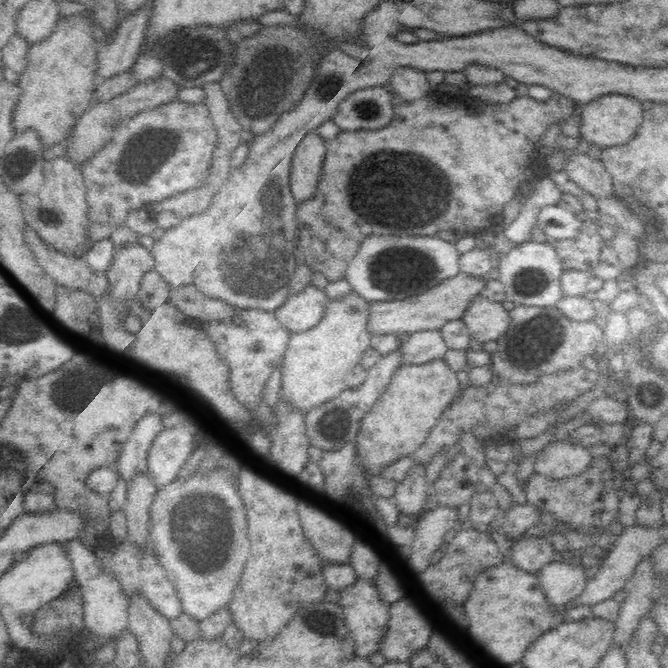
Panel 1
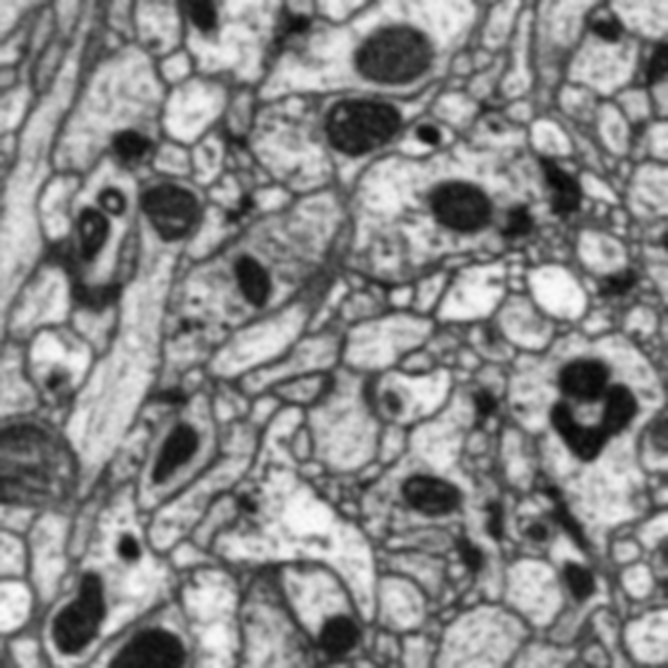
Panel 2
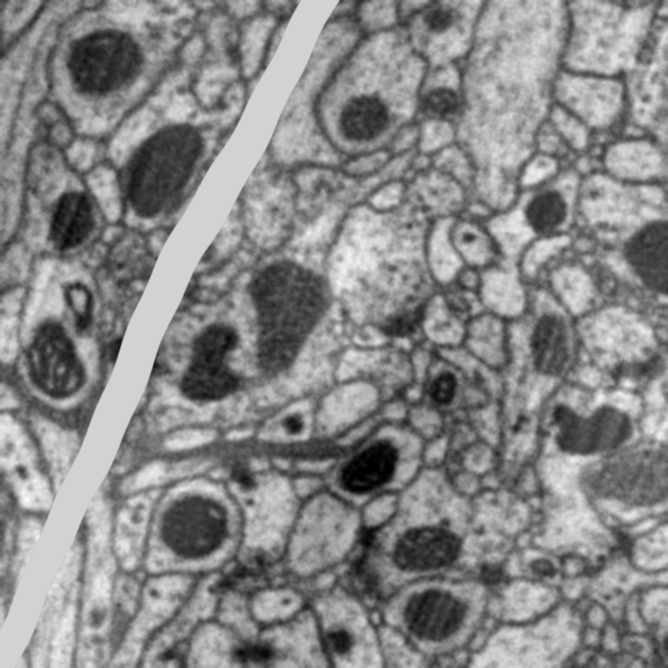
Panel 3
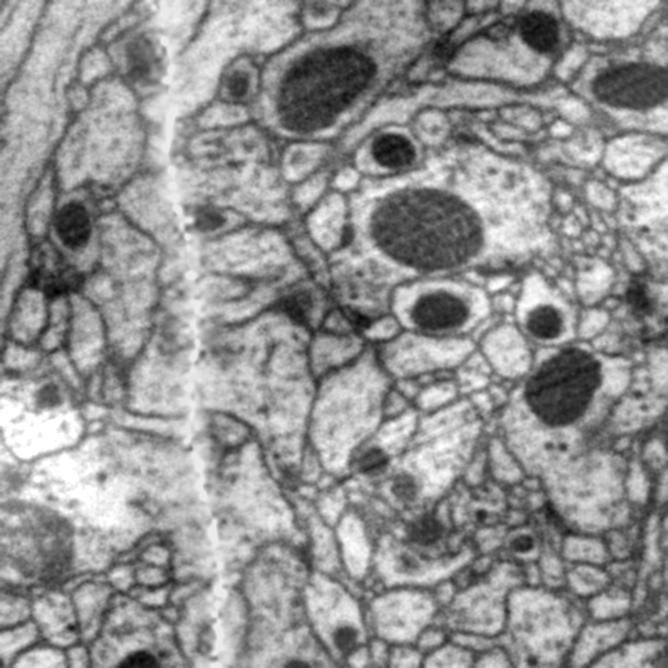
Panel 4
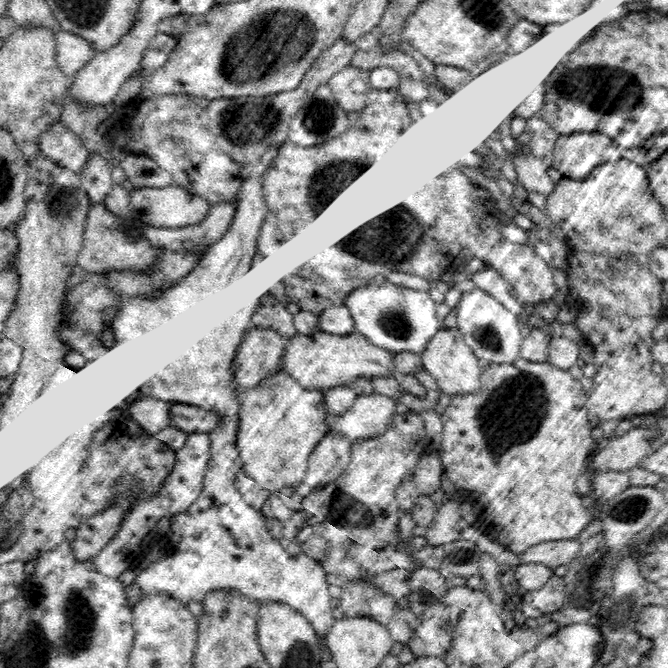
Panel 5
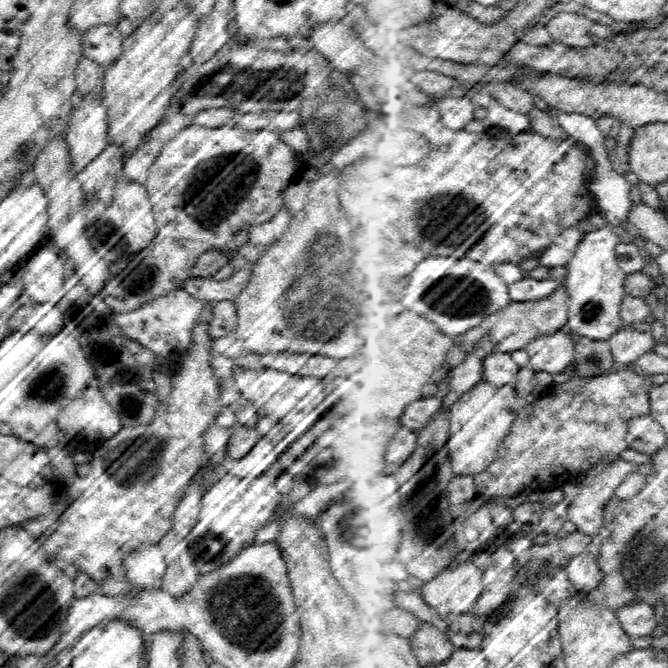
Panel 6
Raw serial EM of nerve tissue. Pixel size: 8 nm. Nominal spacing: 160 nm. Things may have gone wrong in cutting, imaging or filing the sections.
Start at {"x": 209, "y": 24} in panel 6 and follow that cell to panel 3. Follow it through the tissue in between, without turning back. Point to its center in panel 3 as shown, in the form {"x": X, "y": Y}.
{"x": 82, "y": 155}

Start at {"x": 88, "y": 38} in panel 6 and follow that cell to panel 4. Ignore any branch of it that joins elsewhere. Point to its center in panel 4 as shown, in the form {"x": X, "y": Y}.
{"x": 95, "y": 65}

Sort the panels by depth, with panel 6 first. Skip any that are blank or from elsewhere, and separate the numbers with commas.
6, 1, 4, 5, 2, 3

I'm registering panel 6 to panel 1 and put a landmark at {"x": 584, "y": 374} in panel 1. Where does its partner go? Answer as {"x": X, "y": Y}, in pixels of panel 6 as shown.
{"x": 641, "y": 402}

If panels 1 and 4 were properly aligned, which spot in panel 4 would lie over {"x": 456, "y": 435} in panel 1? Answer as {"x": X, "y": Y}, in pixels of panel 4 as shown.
{"x": 491, "y": 470}

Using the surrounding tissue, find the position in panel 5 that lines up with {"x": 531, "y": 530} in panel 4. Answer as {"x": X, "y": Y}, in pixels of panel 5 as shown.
{"x": 471, "y": 540}

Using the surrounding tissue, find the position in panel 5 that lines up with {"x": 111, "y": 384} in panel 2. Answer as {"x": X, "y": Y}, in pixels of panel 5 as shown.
{"x": 27, "y": 396}

